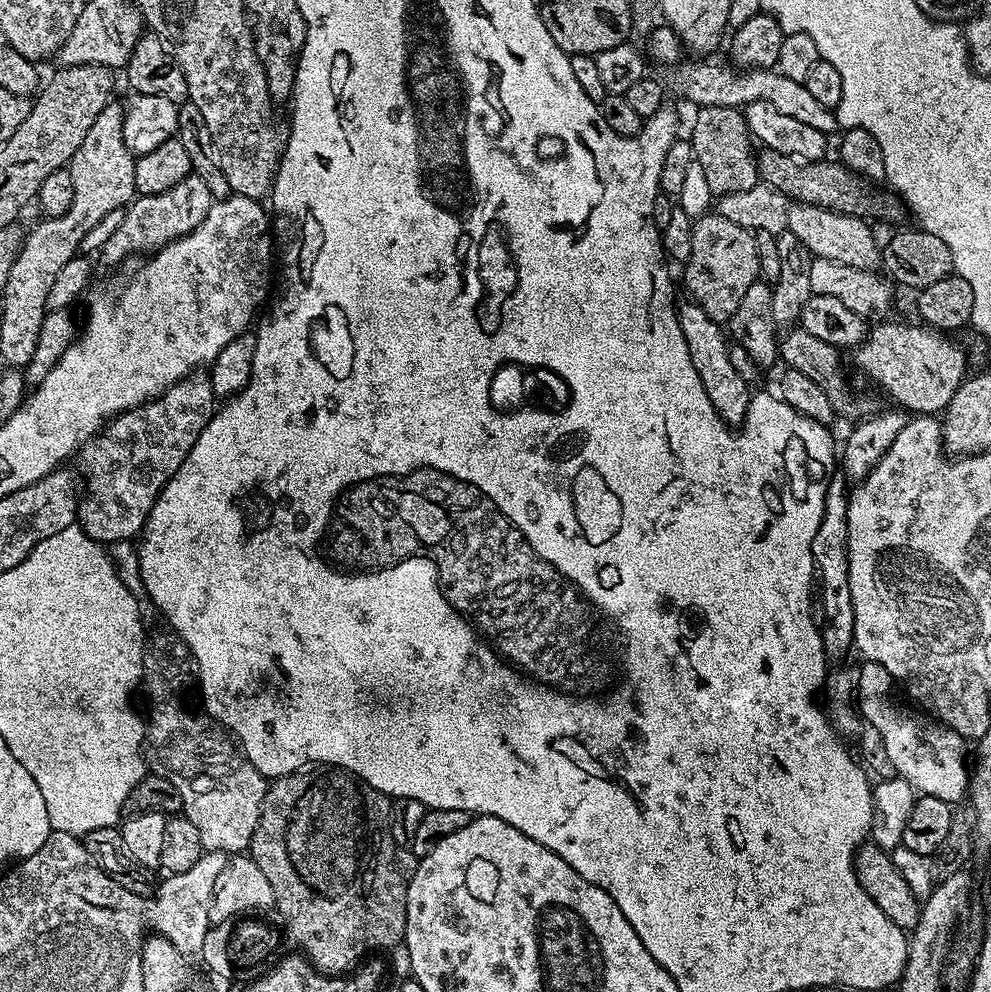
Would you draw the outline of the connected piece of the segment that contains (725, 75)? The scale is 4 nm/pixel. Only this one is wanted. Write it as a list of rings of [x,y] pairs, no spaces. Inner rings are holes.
[[[727,63],[726,65],[686,64],[675,69],[676,76],[680,79],[680,92],[686,99],[693,100],[700,108],[726,106],[727,108],[743,109],[745,104],[765,100],[778,106],[782,114],[790,114],[790,118],[798,118],[798,122],[806,122],[806,126],[814,126],[814,130],[822,130],[825,134],[837,131],[835,111],[822,106],[822,102],[817,102],[810,95],[810,90],[806,90],[802,81],[786,78],[781,72],[771,68],[737,70]]]

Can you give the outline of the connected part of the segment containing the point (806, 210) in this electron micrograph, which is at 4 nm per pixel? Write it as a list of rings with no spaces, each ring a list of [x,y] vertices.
[[[796,202],[788,210],[788,231],[805,253],[855,268],[872,270],[881,263],[882,256],[878,248],[876,252],[876,236],[868,224],[871,223],[867,219],[846,212],[831,212],[817,204]]]

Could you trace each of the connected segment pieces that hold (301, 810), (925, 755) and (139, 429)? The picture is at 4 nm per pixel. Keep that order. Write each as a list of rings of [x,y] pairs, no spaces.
[[[301,770],[291,772],[288,776],[277,776],[269,783],[268,793],[264,796],[262,810],[258,818],[258,826],[252,835],[250,855],[258,862],[258,870],[266,874],[270,887],[274,889],[275,911],[280,911],[284,919],[284,928],[288,936],[297,944],[305,960],[312,964],[320,973],[348,974],[353,971],[375,948],[390,950],[395,944],[401,943],[406,930],[406,894],[410,886],[410,878],[418,863],[417,857],[405,845],[399,844],[391,836],[391,812],[393,801],[386,794],[374,790],[365,780],[359,780],[343,770]]]
[[[864,660],[859,670],[856,687],[858,711],[867,723],[882,734],[882,742],[886,744],[886,753],[896,767],[896,775],[910,782],[917,793],[942,798],[951,805],[963,801],[970,783],[970,760],[964,757],[964,737],[931,715],[915,707],[907,708],[892,693],[894,681],[886,666]]]
[[[197,370],[185,380],[171,384],[156,399],[122,412],[112,417],[99,434],[92,437],[78,453],[80,468],[84,471],[84,480],[88,483],[88,493],[83,493],[78,504],[78,523],[90,538],[99,544],[110,546],[119,540],[132,540],[144,531],[144,523],[158,498],[158,494],[170,482],[170,478],[186,462],[186,454],[198,442],[198,434],[210,422],[214,414],[214,405],[218,397],[212,393],[211,379],[203,371]]]

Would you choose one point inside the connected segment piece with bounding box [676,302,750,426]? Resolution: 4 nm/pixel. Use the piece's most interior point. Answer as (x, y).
(709, 350)

